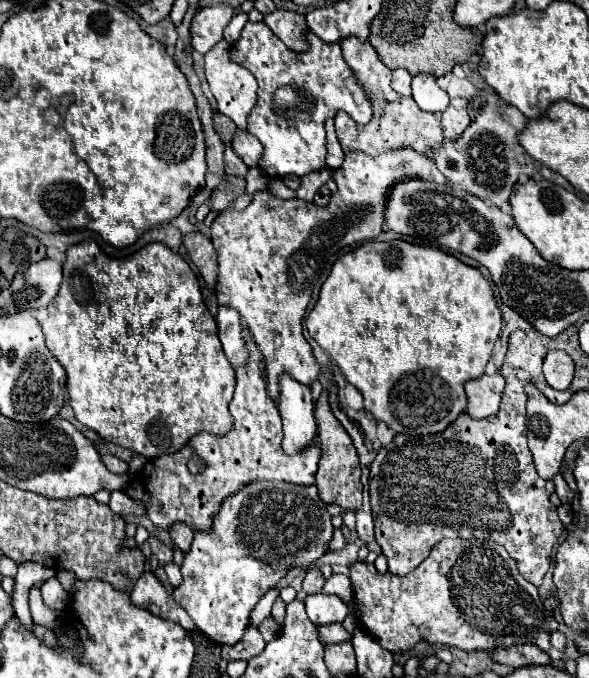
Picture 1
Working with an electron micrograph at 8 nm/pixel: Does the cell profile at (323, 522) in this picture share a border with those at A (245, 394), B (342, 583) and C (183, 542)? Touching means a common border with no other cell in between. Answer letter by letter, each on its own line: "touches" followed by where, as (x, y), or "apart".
A: touches (249, 482)
B: apart
C: touches (191, 543)

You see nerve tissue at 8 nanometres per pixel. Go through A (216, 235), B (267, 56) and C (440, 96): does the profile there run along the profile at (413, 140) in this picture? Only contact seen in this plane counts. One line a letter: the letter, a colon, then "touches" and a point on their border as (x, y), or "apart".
A: touches (389, 152)
B: touches (360, 86)
C: touches (419, 107)

